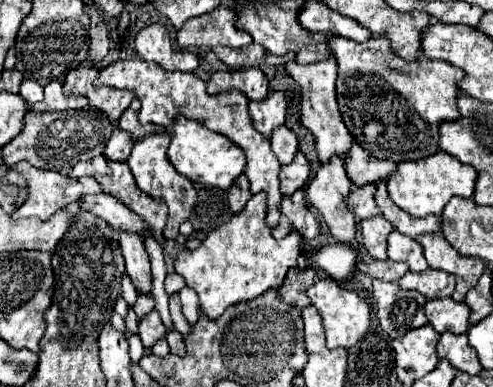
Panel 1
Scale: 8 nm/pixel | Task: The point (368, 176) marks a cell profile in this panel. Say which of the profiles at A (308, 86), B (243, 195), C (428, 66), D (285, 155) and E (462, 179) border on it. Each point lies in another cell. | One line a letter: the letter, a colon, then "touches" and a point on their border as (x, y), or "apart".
A: touches (348, 151)
B: apart
C: touches (373, 155)
D: apart
E: touches (393, 171)

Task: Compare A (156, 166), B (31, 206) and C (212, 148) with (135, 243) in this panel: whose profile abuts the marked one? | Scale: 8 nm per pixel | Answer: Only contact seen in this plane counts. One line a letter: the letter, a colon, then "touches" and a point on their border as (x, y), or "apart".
A: apart
B: apart
C: apart

